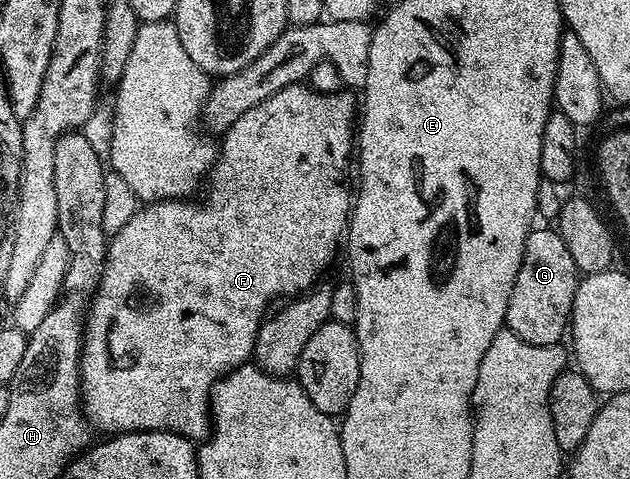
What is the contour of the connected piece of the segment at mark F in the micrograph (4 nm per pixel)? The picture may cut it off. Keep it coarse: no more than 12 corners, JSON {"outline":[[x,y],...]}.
{"outline":[[297,84],[204,199],[111,235],[80,352],[108,436],[212,433],[354,205],[355,93]]}

